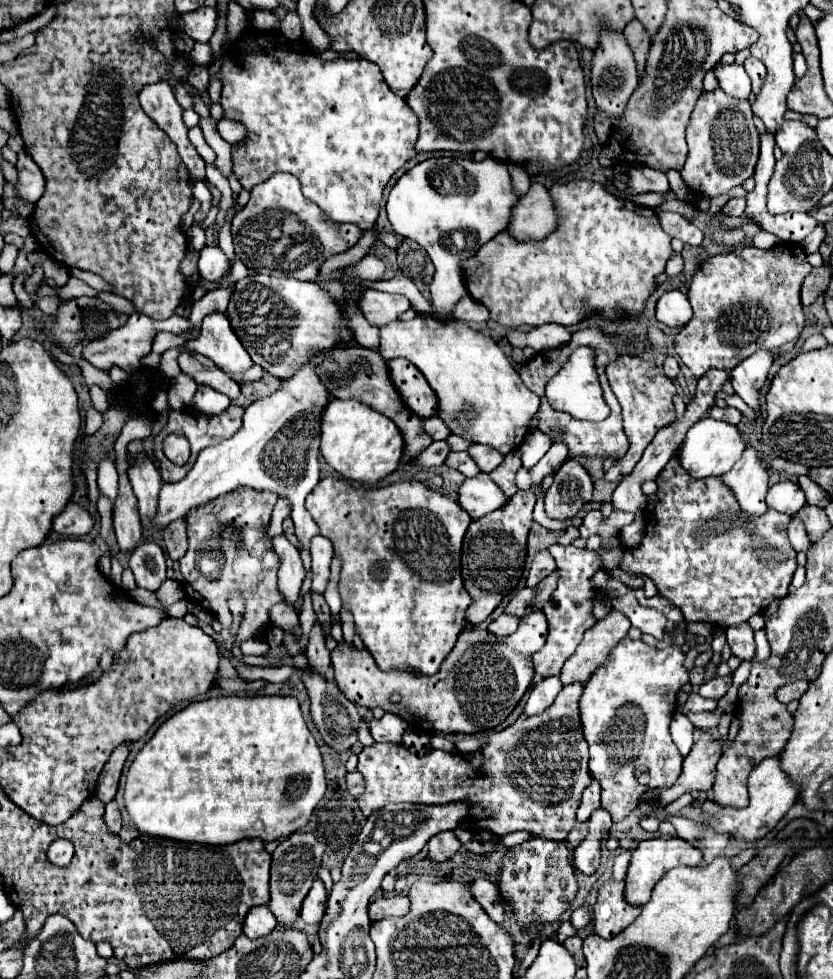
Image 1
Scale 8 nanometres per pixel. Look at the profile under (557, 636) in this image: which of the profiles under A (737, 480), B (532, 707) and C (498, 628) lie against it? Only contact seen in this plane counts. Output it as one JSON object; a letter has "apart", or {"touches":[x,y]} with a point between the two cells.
{"A":"apart","B":{"touches":[551,676]},"C":"apart"}

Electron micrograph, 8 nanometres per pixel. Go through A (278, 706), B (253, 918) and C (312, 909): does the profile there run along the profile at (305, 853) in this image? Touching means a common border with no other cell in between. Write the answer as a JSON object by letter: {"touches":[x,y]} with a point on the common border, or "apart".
{"A":{"touches":[290,835]},"B":{"touches":[273,913]},"C":{"touches":[305,896]}}

